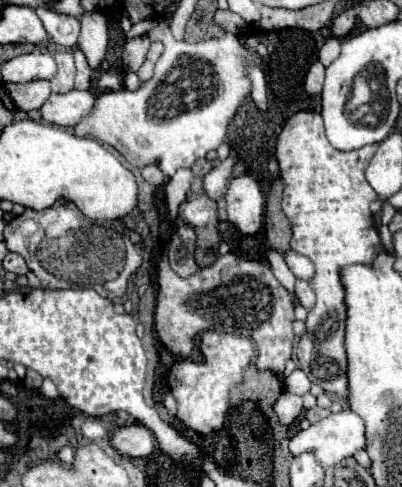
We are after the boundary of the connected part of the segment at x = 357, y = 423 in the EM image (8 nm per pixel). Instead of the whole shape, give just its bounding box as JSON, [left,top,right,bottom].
[289,410,365,468]

